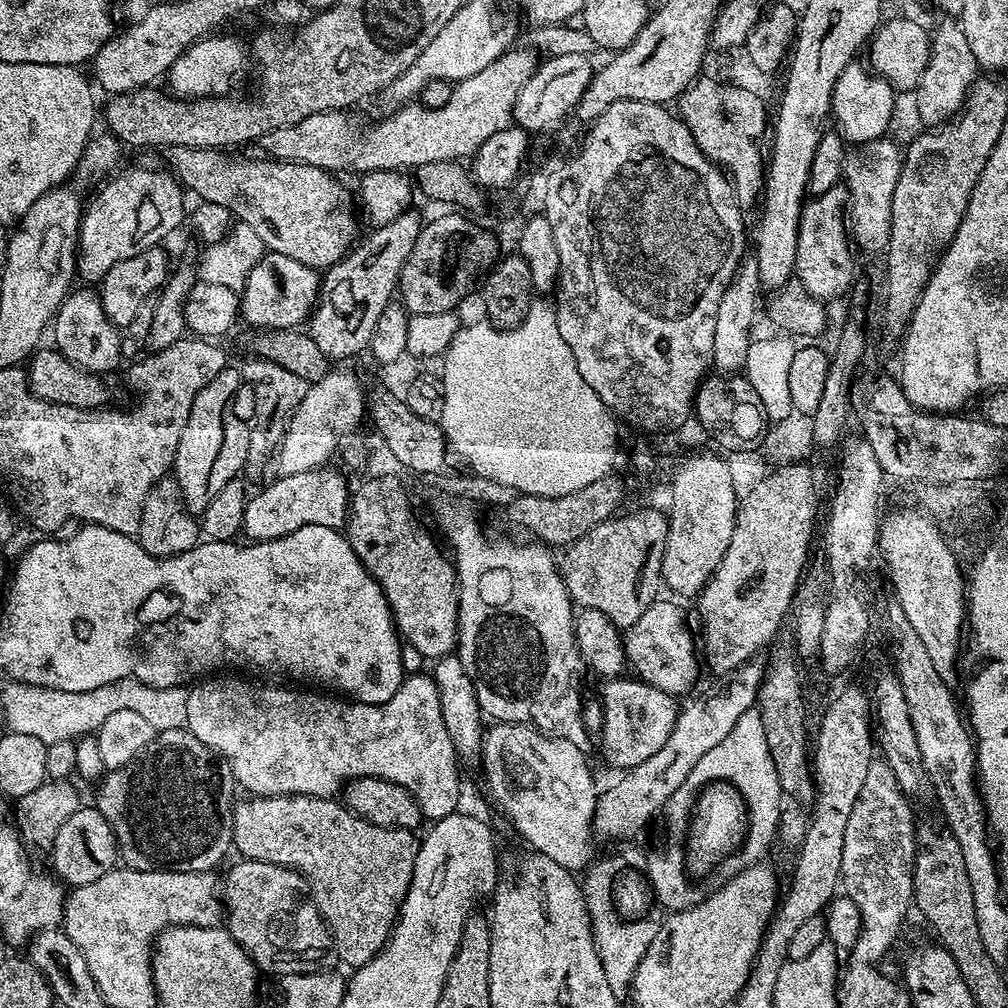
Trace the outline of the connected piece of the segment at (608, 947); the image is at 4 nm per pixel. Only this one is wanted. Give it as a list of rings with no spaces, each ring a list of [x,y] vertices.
[[[612,856],[599,862],[595,861],[582,876],[584,901],[590,914],[592,933],[596,936],[596,949],[602,962],[602,970],[606,973],[606,982],[610,982],[610,990],[624,994],[631,989],[632,975],[636,973],[638,962],[646,958],[646,950],[650,950],[650,942],[654,942],[654,934],[658,934],[660,920],[647,918],[638,921],[626,921],[618,916],[618,911],[611,901],[611,883],[624,870],[629,870],[631,863],[626,859]]]

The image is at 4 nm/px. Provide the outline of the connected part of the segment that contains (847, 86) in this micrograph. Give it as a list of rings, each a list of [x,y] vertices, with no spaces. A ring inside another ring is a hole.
[[[860,62],[848,64],[846,70],[842,70],[842,74],[838,76],[832,95],[831,119],[834,124],[836,120],[835,127],[852,146],[881,139],[887,133],[884,131],[891,126],[892,115],[896,112],[897,89],[893,88],[891,82],[883,76],[865,68],[860,65]]]

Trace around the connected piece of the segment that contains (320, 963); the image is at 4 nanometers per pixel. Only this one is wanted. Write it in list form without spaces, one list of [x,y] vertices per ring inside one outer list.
[[[243,858],[237,861],[228,877],[222,880],[226,929],[234,942],[248,952],[259,971],[273,972],[273,977],[279,978],[331,969],[338,960],[334,938],[312,901],[308,879],[302,873],[274,862]]]

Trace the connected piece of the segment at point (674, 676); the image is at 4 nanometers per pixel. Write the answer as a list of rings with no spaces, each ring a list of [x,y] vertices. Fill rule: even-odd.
[[[657,598],[646,614],[642,614],[642,618],[638,618],[638,622],[634,622],[634,626],[623,633],[624,659],[645,684],[669,692],[671,696],[684,698],[700,676],[702,660],[696,657],[698,644],[692,641],[692,632],[684,621],[683,610],[664,599]]]

